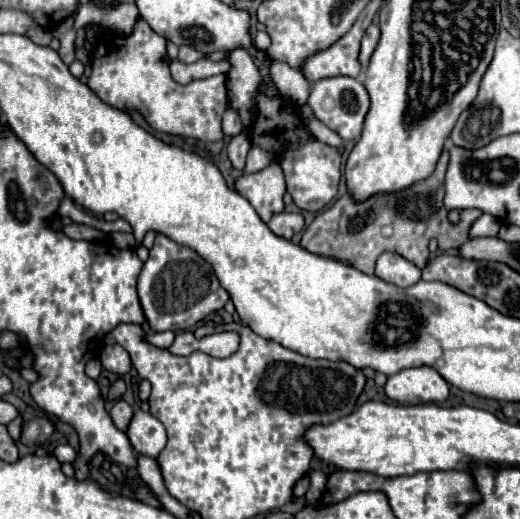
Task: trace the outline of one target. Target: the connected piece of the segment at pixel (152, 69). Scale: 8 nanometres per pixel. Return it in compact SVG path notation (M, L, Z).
M139 18L133 26L133 32L125 38L115 32L113 36L103 36L93 50L91 67L87 86L107 106L127 114L139 112L145 122L159 132L189 136L203 142L223 140L221 116L229 108L225 86L227 76L217 74L185 86L175 82L167 66L167 40L151 32L145 20Z

